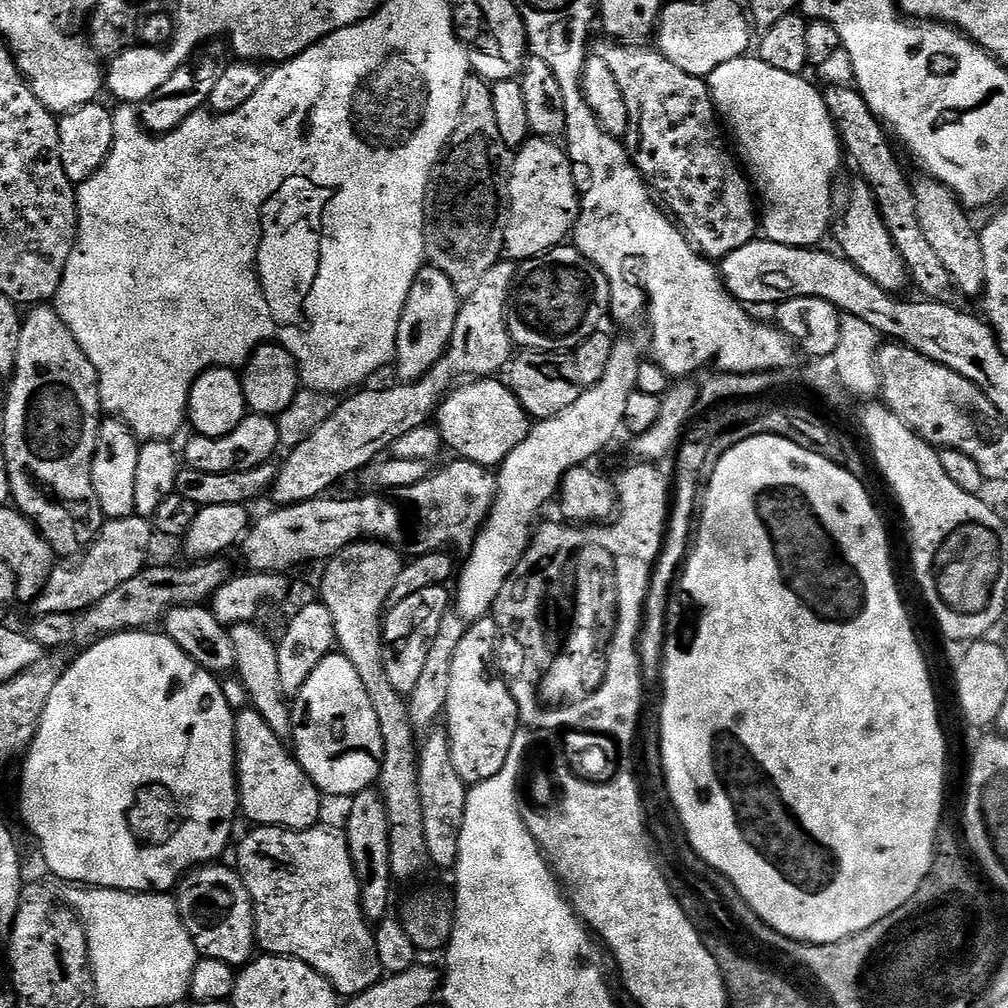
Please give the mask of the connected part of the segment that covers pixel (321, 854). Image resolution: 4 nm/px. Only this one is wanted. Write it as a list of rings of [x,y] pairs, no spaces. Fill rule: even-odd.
[[[271,826],[253,827],[251,829],[253,832],[241,842],[240,849],[236,852],[237,865],[235,864],[235,867],[239,871],[242,882],[250,894],[252,905],[254,906],[257,945],[267,955],[288,956],[291,960],[306,962],[313,970],[325,976],[332,983],[332,988],[336,992],[337,997],[351,998],[353,996],[361,996],[363,992],[370,990],[375,984],[379,984],[385,975],[385,971],[380,965],[380,959],[378,958],[378,946],[376,945],[376,933],[373,925],[364,916],[364,911],[360,905],[360,887],[358,886],[358,878],[354,874],[354,862],[350,858],[348,837],[344,835],[339,827],[324,827],[307,828],[305,832],[294,832],[291,828],[273,828]]]

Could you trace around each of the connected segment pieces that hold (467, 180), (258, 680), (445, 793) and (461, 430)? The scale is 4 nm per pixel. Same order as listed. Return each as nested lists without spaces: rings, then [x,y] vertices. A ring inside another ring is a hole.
[[[469,75],[464,89],[462,90],[462,110],[460,111],[460,121],[454,130],[452,139],[447,148],[444,149],[444,155],[436,164],[436,169],[432,172],[432,182],[428,185],[428,198],[424,202],[424,255],[427,263],[431,267],[442,270],[450,278],[454,290],[461,298],[474,294],[474,289],[478,282],[482,282],[482,274],[490,270],[495,264],[499,264],[504,252],[504,224],[502,223],[502,189],[505,187],[508,173],[512,170],[513,149],[502,142],[502,133],[498,131],[498,117],[494,114],[494,98],[492,97],[492,84],[489,81],[481,80],[479,76]]]
[[[236,622],[231,625],[230,633],[236,659],[234,672],[248,691],[248,699],[254,711],[268,723],[276,736],[288,738],[292,735],[292,710],[282,690],[282,682],[278,679],[276,644],[254,625],[252,622]]]
[[[432,730],[428,736],[419,741],[418,759],[416,769],[418,770],[418,794],[422,802],[422,830],[426,838],[426,850],[431,867],[455,869],[456,859],[458,858],[458,846],[462,838],[462,822],[466,814],[466,798],[468,797],[469,785],[466,785],[458,778],[458,772],[454,770],[454,762],[450,759],[450,742],[448,741],[447,731]]]
[[[476,378],[453,388],[440,401],[434,424],[440,429],[441,441],[447,447],[449,444],[459,459],[492,470],[508,457],[518,442],[526,438],[530,417],[503,379]]]

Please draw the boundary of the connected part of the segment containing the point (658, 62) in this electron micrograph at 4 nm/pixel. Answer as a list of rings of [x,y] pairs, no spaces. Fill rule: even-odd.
[[[603,39],[597,44],[595,41],[594,54],[606,62],[626,102],[628,132],[622,137],[623,143],[630,146],[630,155],[636,163],[636,169],[644,175],[644,181],[680,225],[684,235],[692,241],[701,256],[713,262],[723,260],[734,250],[757,239],[758,204],[754,199],[754,188],[742,171],[737,157],[730,148],[728,153],[724,145],[724,136],[720,133],[722,124],[707,83],[699,76],[686,74],[686,70],[678,70],[678,66],[674,66],[674,62],[670,62],[670,58],[663,56],[655,46],[644,42]]]

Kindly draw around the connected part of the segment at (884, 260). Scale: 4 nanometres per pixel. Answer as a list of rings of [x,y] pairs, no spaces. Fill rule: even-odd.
[[[861,178],[842,180],[832,190],[834,236],[836,232],[837,244],[835,247],[842,253],[844,259],[850,261],[858,270],[862,270],[862,274],[866,274],[870,282],[874,282],[887,292],[903,293],[903,288],[906,286],[908,288],[910,284],[908,270],[902,254],[891,240],[889,230],[883,224],[882,214],[870,186]]]

